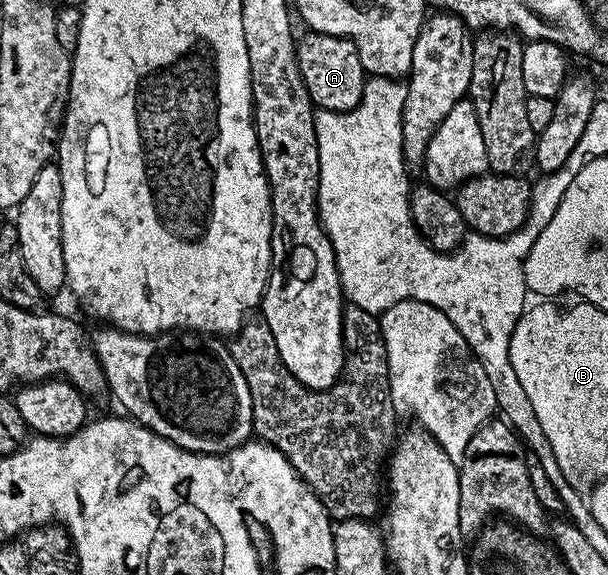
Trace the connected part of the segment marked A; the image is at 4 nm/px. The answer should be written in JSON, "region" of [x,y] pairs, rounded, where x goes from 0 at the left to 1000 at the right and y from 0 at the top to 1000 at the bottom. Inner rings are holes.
{"region":[[[505,57],[505,66],[488,75],[493,132],[510,162],[510,176],[533,191],[584,191],[595,174],[605,141],[602,120],[582,73],[544,59]]]}

